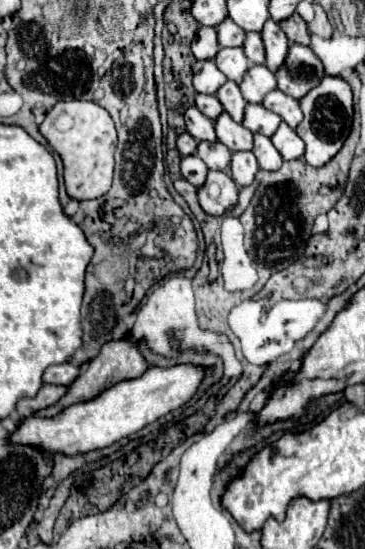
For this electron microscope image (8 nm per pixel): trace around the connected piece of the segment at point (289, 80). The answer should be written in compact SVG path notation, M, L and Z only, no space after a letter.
M291 44L287 60L275 76L279 82L279 90L295 100L301 100L323 80L325 68L309 46Z

